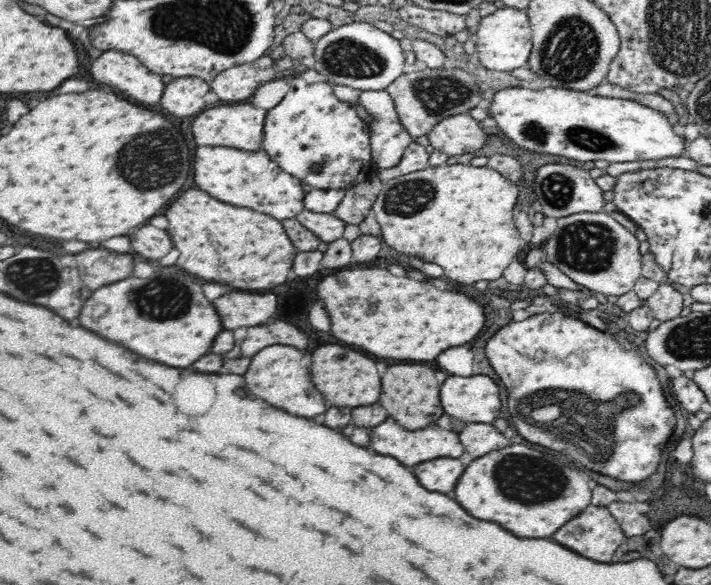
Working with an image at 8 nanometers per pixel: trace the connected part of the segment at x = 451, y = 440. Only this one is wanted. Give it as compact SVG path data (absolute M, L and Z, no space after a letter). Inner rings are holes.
M392 418L384 420L382 424L378 424L376 428L372 428L370 432L370 442L372 442L372 448L378 452L378 454L386 454L386 456L394 456L396 460L400 460L404 466L416 466L420 462L426 462L426 460L434 460L434 458L442 458L442 456L448 456L448 458L458 458L462 456L464 448L458 440L458 434L456 432L448 432L448 430L442 430L440 426L432 424L424 430L416 430L416 432L408 432L404 430L402 426L398 426Z

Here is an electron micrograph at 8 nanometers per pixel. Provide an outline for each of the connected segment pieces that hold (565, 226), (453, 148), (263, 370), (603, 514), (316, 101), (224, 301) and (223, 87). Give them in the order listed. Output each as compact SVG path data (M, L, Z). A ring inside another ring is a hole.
M602 210L600 212L579 212L557 218L556 230L542 245L545 247L547 261L552 262L558 270L564 272L574 282L605 295L620 297L633 291L638 278L642 277L643 255L640 253L639 243L634 234Z
M470 113L456 114L456 116L448 116L434 126L434 128L427 134L430 144L440 152L445 152L449 156L460 156L472 152L479 154L486 144L487 133L482 131L479 121L475 120Z
M266 346L252 358L252 364L244 378L250 392L258 398L270 402L280 410L286 410L288 414L314 418L318 414L324 414L326 408L322 394L314 388L310 380L310 362L312 360L310 354L306 354L306 350L296 350L294 346Z
M588 506L578 518L566 522L552 536L562 546L596 562L610 562L624 540L624 534L608 508Z
M295 75L292 79L289 79L288 84L289 89L282 102L278 106L271 108L270 112L268 112L268 116L266 116L266 128L264 128L264 150L270 154L272 160L276 160L280 164L282 170L298 178L302 184L310 184L314 189L344 189L345 191L352 188L355 184L372 180L380 174L380 170L372 162L369 128L367 127L366 121L362 120L361 116L358 116L357 110L352 104L339 100L334 95L332 84L326 81L316 84L306 83L299 75ZM314 164L319 164L319 166L323 167L319 171L312 171Z
M230 292L226 296L216 298L214 308L218 310L222 318L222 326L226 330L234 330L240 326L258 326L274 316L276 296Z
M251 63L223 70L209 84L211 91L218 95L219 100L242 102L261 85L258 70Z

